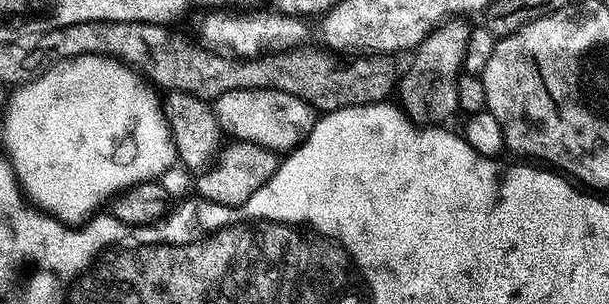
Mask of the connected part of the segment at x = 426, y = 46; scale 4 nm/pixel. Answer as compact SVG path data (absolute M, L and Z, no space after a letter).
M451 17L446 22L435 27L433 33L425 41L419 43L413 52L414 60L406 72L401 72L400 82L396 87L397 98L407 117L419 125L442 125L456 115L456 81L463 74L462 62L464 49L468 49L468 37L472 30L471 24L466 24L465 18Z

